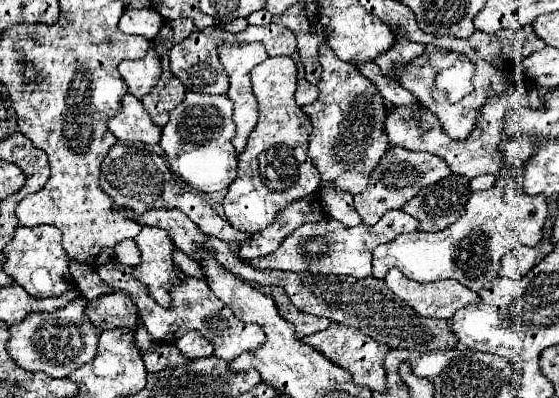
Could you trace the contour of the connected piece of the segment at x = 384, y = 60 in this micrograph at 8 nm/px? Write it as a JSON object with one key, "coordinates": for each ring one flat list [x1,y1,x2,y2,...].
{"coordinates":[[396,32,396,44,388,52,378,56,376,64,380,64,380,70,384,76,390,76,396,80,394,68,408,64,412,58,418,58,422,52,424,52,424,44,414,44,404,36,404,32]]}

